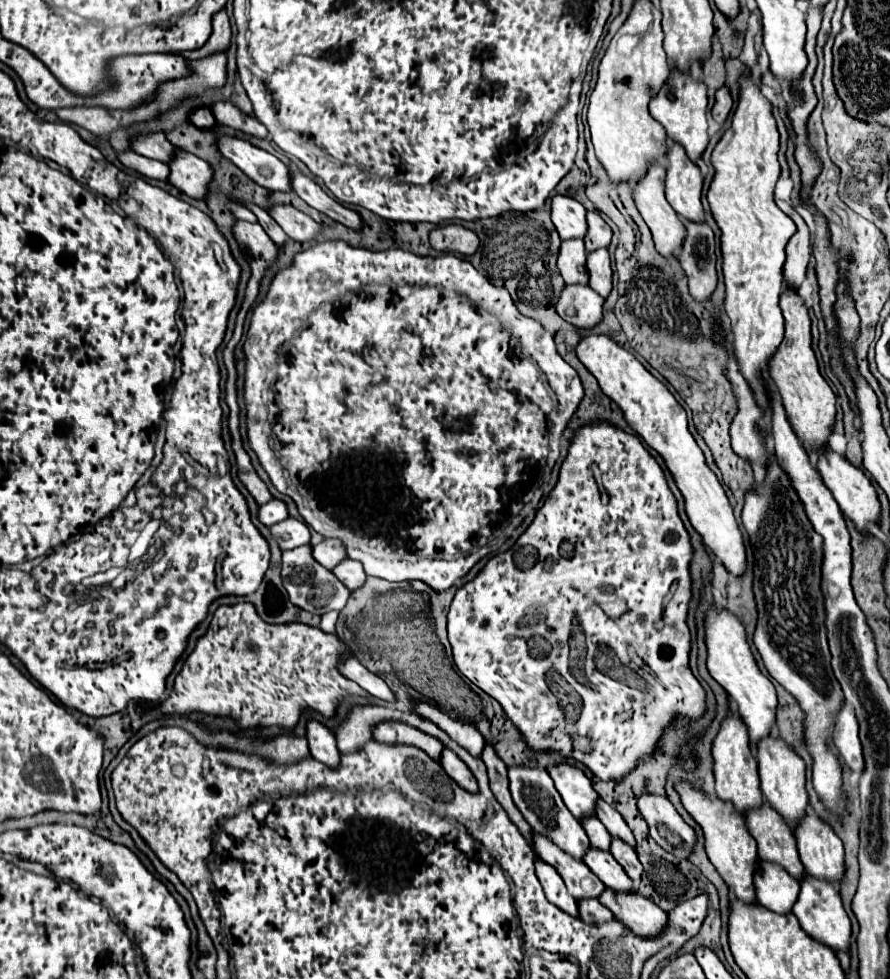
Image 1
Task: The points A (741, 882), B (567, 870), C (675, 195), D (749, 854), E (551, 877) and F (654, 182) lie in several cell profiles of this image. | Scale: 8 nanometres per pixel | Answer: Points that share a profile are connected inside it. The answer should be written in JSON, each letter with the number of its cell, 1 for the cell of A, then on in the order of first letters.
{"A":1,"B":2,"C":3,"D":1,"E":4,"F":5}

